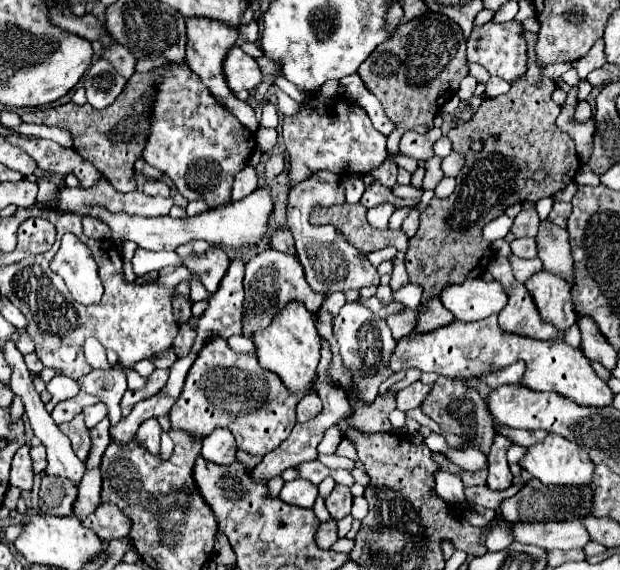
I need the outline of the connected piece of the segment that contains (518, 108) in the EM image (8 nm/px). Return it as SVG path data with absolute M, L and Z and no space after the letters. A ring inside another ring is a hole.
M524 32L524 40L528 44L528 70L522 78L512 82L512 88L496 98L486 98L482 106L476 110L476 114L468 122L460 122L448 132L448 138L452 142L452 150L464 156L464 166L460 174L456 176L456 190L452 196L444 200L432 200L428 210L420 214L420 228L414 238L410 238L410 248L406 252L406 270L410 276L410 282L416 286L422 286L422 304L426 300L438 298L444 288L450 284L462 284L468 278L478 278L480 268L482 274L486 272L486 266L490 264L494 252L488 242L482 242L480 228L484 222L488 224L492 218L498 218L504 214L504 210L516 202L524 202L526 198L530 202L538 202L540 198L554 196L558 190L562 190L568 182L574 180L576 172L580 170L580 158L574 148L574 140L560 132L556 128L556 118L560 114L560 106L552 102L550 94L556 88L556 84L550 78L542 76L542 68L536 64L536 54L534 54L534 44L536 44L536 34L534 32ZM472 142L482 142L484 148L480 152L474 152L470 148ZM544 170L546 178L542 182L534 180L530 172Z

